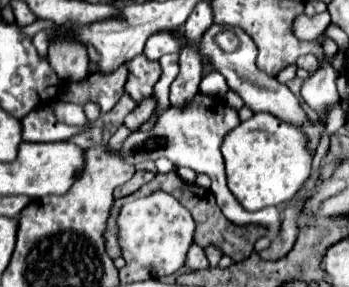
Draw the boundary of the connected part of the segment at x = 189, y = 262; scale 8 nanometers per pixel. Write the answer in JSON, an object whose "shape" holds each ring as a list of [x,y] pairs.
{"shape":[[[194,244],[190,250],[188,250],[188,258],[186,258],[186,266],[192,268],[192,270],[204,270],[208,268],[208,258],[204,254],[204,248]]]}

